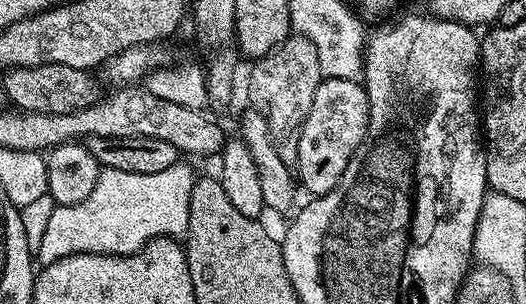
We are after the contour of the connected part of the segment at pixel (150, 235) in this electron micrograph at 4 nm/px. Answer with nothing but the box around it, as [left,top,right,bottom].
[36,161,196,264]

